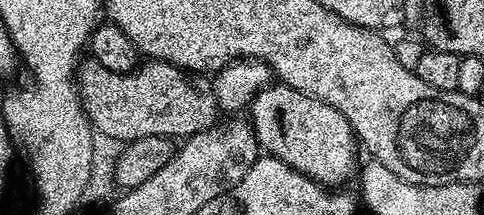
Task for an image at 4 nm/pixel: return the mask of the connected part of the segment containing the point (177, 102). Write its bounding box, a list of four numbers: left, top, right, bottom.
[79,60,217,144]

